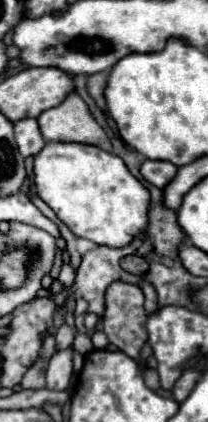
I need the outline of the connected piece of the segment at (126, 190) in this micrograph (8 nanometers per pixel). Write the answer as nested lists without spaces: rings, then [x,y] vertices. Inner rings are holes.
[[[63,141],[45,143],[45,147],[33,159],[33,181],[35,181],[35,193],[55,211],[55,215],[73,231],[75,237],[89,239],[97,245],[123,247],[131,243],[135,233],[147,227],[149,191],[129,173],[121,157],[107,153],[95,145],[63,143]]]

